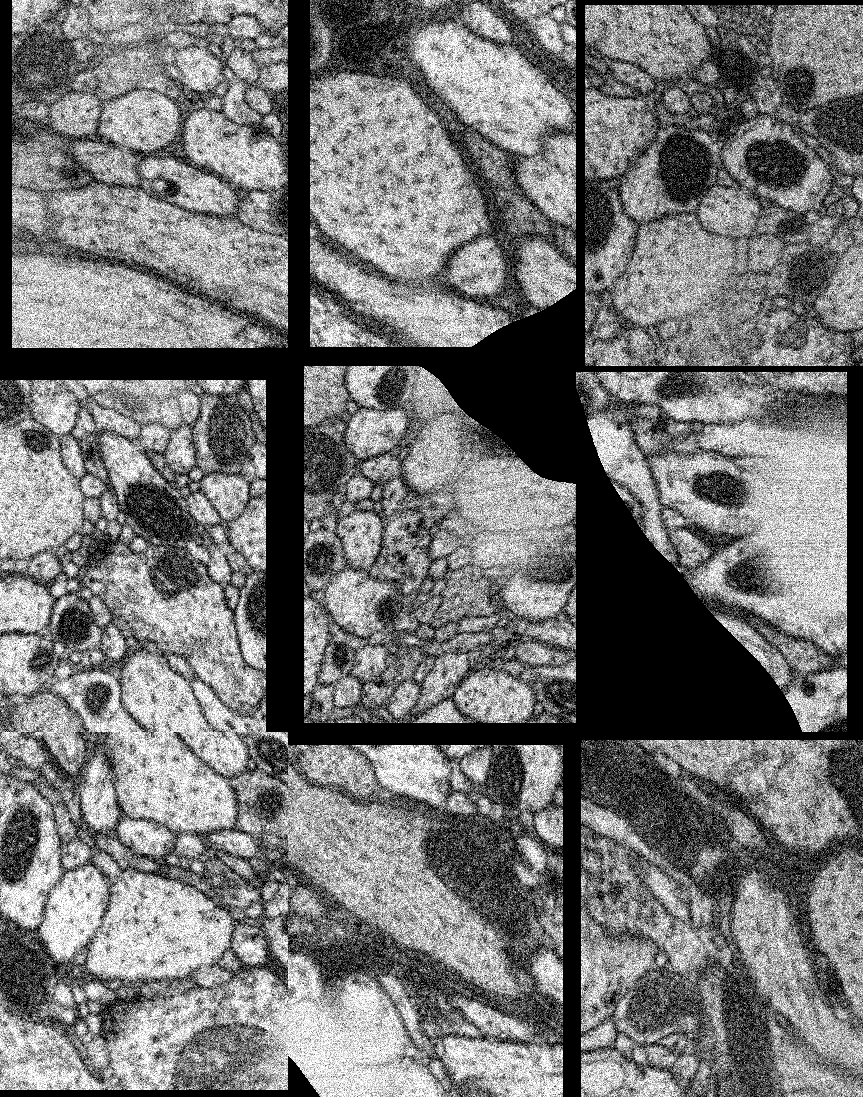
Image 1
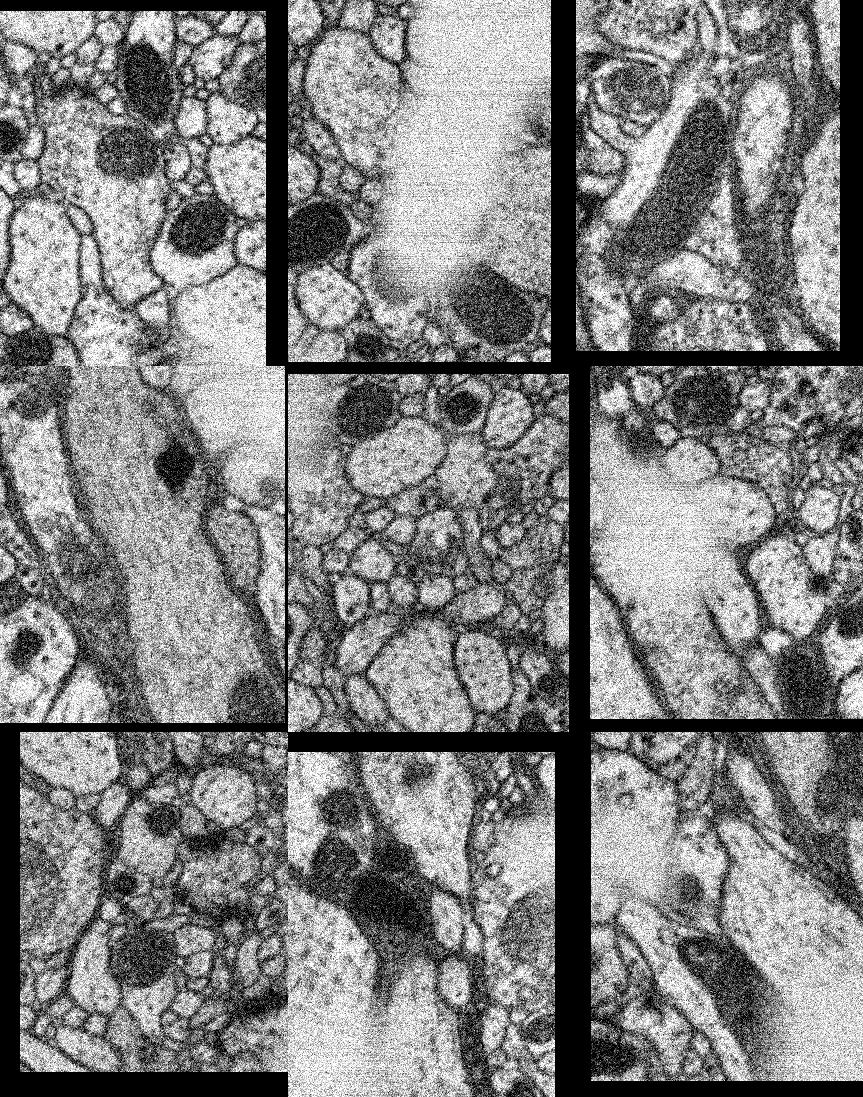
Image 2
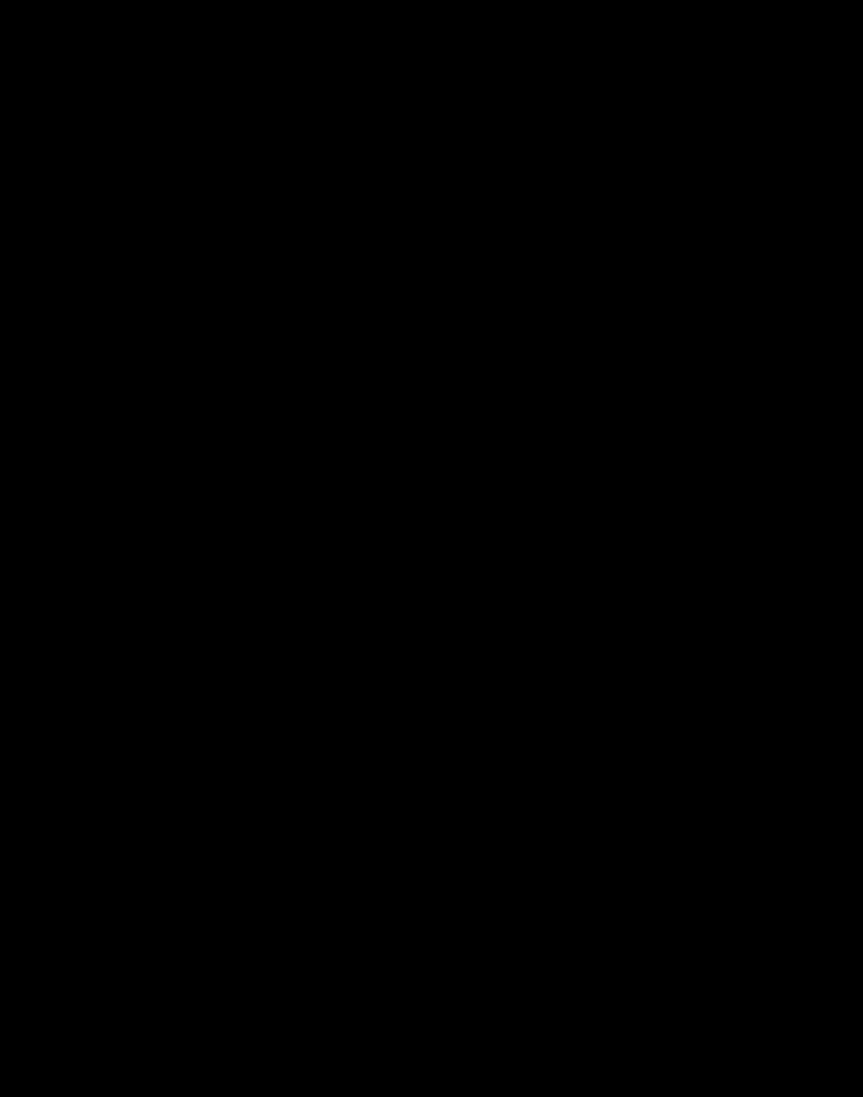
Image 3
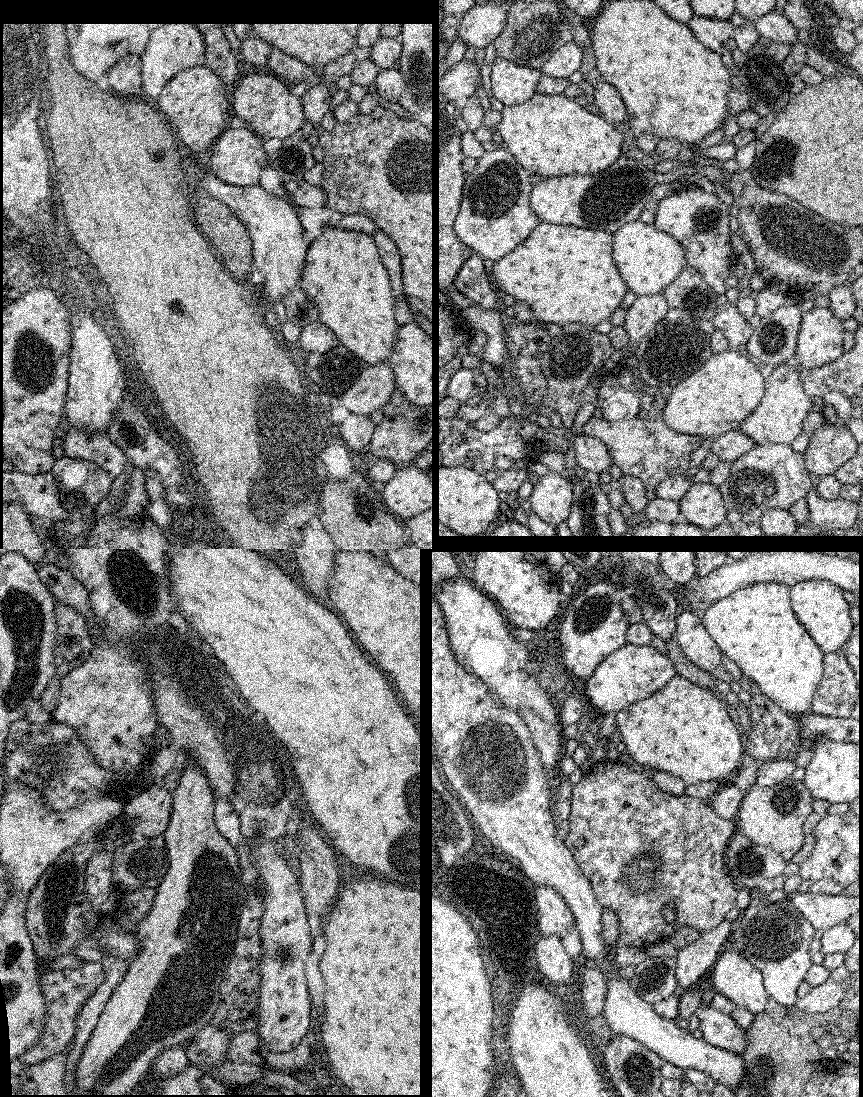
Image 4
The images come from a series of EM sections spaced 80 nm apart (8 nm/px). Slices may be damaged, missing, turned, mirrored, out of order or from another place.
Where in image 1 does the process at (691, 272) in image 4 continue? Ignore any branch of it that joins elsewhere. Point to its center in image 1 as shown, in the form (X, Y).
(792, 227)

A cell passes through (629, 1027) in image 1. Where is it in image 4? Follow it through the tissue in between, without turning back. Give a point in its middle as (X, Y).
(143, 865)

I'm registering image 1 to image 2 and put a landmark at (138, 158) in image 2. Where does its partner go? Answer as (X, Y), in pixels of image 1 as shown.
(184, 578)

